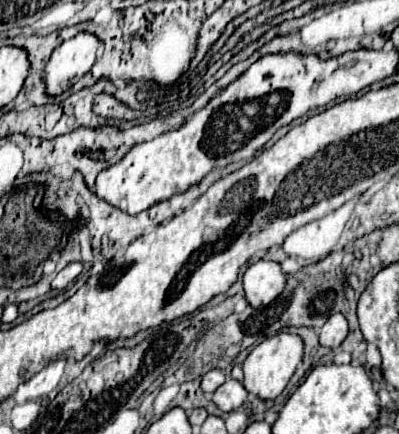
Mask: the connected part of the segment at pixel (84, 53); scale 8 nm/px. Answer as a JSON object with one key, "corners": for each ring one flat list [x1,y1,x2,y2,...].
{"corners":[[77,33,69,41,63,41,51,55,45,69,47,93,61,95,71,89,97,61,97,53,103,49,103,41,93,33]]}

